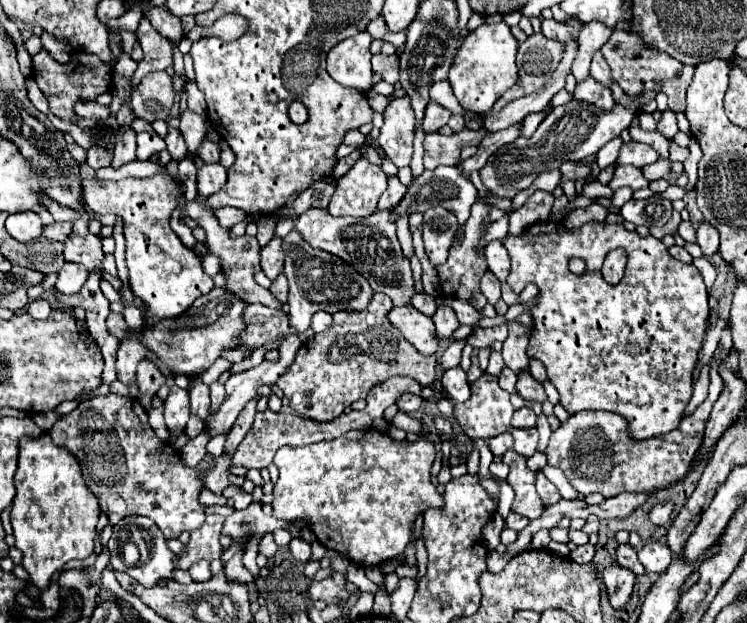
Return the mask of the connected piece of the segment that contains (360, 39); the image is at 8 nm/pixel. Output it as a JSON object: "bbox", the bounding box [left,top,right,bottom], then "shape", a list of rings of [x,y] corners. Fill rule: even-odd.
{"bbox":[326,32,372,94],"shape":[[[360,32],[352,38],[338,42],[326,56],[328,74],[342,86],[354,88],[362,94],[370,92],[372,68],[370,68],[370,44],[368,32]]]}

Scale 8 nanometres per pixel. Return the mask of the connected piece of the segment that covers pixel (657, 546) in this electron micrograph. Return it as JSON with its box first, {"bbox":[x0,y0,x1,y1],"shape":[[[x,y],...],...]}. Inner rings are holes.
{"bbox":[638,542,672,574],"shape":[[[648,542],[638,550],[638,558],[646,572],[662,574],[672,562],[672,550],[664,542]]]}

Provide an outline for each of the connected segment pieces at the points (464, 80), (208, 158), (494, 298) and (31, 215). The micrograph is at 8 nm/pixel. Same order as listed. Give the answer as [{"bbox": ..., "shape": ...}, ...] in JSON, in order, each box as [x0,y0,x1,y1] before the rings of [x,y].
[{"bbox":[448,22,518,114],"shape":[[[504,22],[482,24],[462,40],[462,46],[458,48],[458,52],[454,56],[448,80],[464,110],[484,114],[486,110],[490,110],[494,106],[494,102],[506,90],[510,90],[516,84],[516,80],[518,80],[516,50],[518,50],[518,42]]]},{"bbox":[200,138,220,164],"shape":[[[204,138],[204,150],[200,150],[200,158],[204,162],[212,162],[212,164],[218,164],[220,162],[220,146],[214,144],[214,142],[208,142]]]},{"bbox":[480,270,500,304],"shape":[[[490,270],[484,274],[484,278],[480,282],[480,290],[482,290],[482,294],[486,296],[486,300],[490,304],[496,304],[500,300],[500,282]]]},{"bbox":[6,210,42,242],"shape":[[[32,210],[28,212],[18,212],[18,214],[10,214],[6,220],[6,230],[12,238],[20,240],[20,242],[28,242],[28,240],[36,240],[42,234],[42,222],[40,216]]]}]

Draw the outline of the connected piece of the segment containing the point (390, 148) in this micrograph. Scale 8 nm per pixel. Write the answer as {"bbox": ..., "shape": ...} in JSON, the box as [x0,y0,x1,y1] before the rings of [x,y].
{"bbox":[378,96,414,168],"shape":[[[402,96],[392,100],[390,106],[386,108],[378,144],[384,148],[386,156],[398,168],[402,168],[410,166],[412,140],[414,140],[414,110],[410,106],[410,98]]]}

